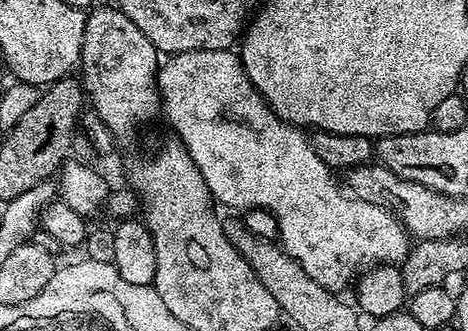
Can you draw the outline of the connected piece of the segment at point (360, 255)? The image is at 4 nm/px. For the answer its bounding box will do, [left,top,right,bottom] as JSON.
[158,49,412,292]

